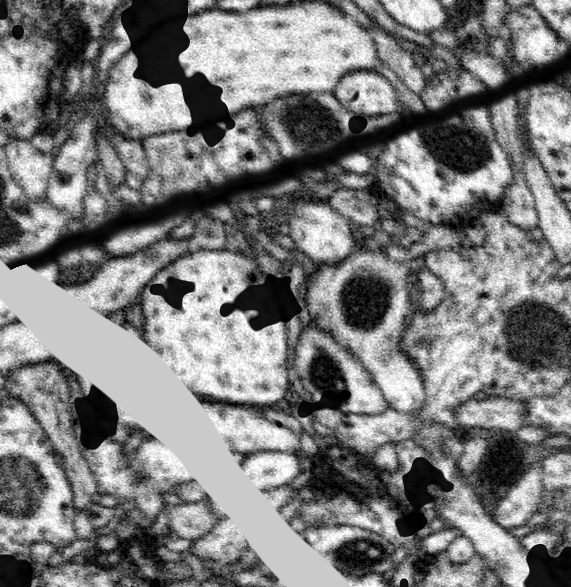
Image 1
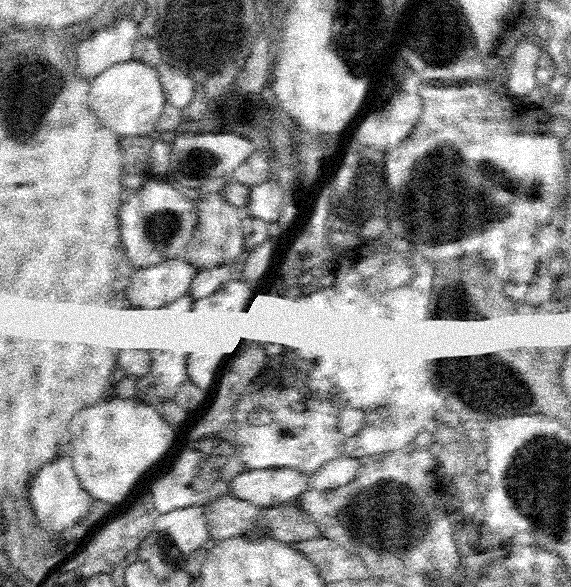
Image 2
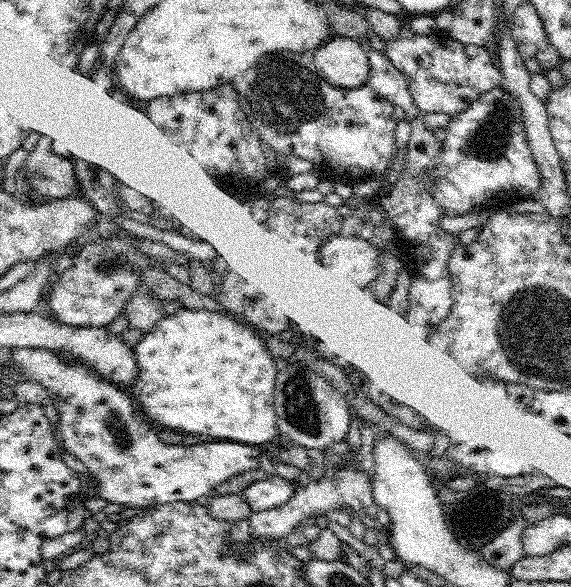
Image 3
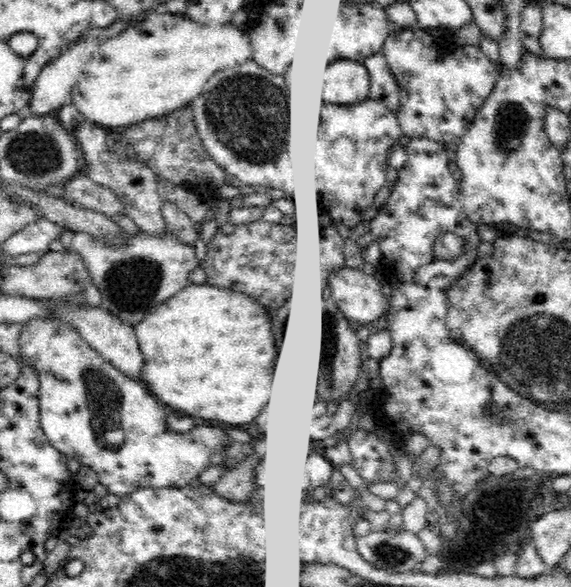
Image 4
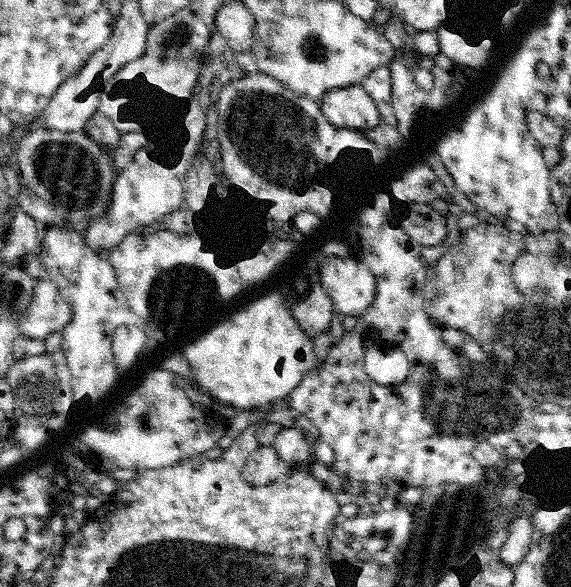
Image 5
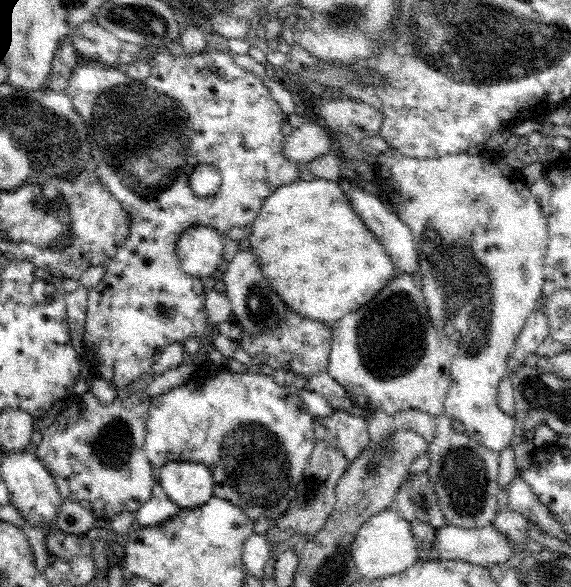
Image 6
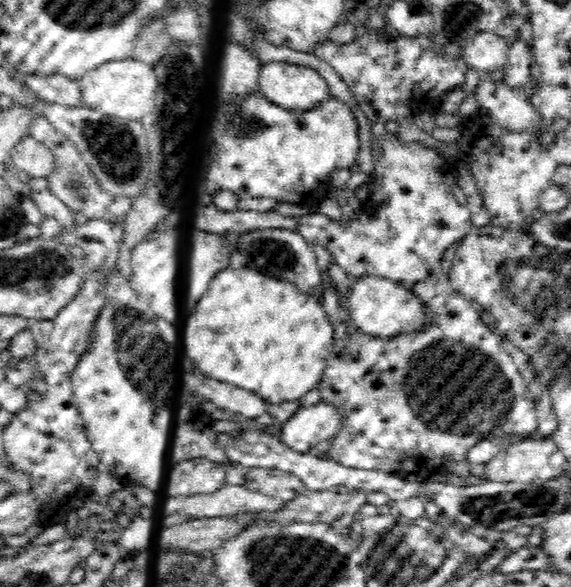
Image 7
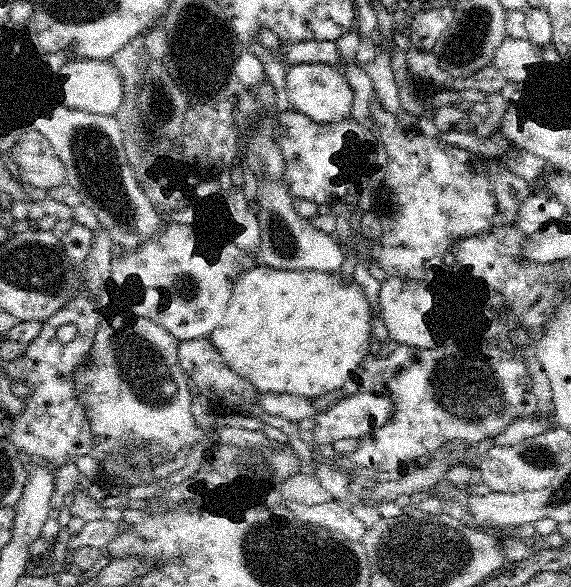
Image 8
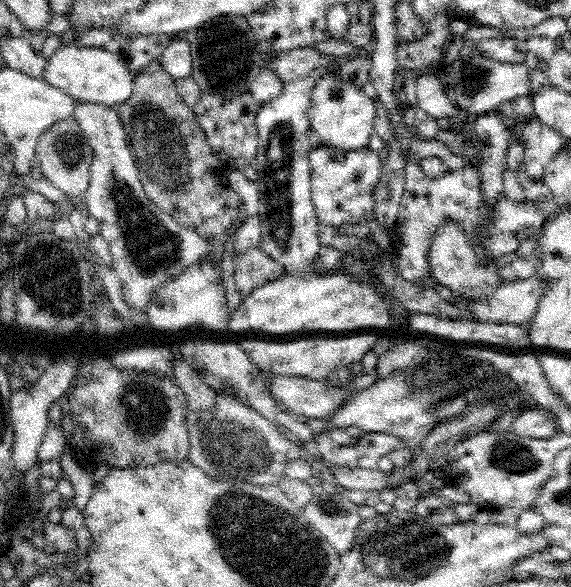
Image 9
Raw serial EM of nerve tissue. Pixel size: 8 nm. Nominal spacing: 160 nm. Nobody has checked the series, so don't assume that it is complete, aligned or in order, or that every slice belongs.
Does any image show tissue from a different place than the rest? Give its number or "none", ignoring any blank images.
2

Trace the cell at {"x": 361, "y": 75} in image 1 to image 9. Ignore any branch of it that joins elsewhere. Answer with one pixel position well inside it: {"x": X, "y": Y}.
{"x": 344, "y": 117}

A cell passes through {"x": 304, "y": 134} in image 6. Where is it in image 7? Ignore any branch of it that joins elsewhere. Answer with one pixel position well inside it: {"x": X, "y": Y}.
{"x": 311, "y": 425}

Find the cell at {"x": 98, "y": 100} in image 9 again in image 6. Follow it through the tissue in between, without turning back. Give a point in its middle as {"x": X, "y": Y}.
{"x": 383, "y": 546}

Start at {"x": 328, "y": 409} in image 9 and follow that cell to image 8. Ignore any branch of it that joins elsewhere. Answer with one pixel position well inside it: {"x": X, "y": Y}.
{"x": 292, "y": 407}

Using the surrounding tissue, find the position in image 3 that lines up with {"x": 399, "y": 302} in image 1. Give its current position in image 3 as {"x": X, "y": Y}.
{"x": 407, "y": 301}

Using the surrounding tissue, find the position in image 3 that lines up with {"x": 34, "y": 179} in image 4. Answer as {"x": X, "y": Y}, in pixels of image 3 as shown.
{"x": 43, "y": 205}

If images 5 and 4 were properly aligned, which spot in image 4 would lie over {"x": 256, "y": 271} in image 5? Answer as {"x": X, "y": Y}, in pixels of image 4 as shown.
{"x": 220, "y": 249}

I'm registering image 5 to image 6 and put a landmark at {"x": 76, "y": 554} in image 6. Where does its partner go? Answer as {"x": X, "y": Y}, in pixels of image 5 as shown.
{"x": 426, "y": 7}

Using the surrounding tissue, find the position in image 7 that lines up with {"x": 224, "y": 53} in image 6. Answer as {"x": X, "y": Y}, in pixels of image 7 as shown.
{"x": 406, "y": 500}

